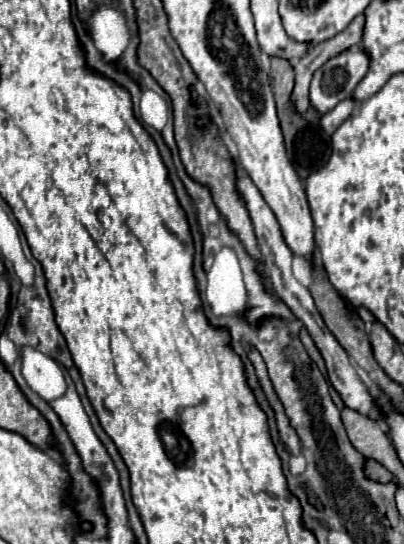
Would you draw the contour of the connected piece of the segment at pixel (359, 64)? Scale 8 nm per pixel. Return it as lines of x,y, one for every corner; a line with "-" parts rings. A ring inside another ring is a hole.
353,46
329,58
311,80
311,106
321,114
333,110
341,100
349,98
355,86
369,70
369,56
363,48

